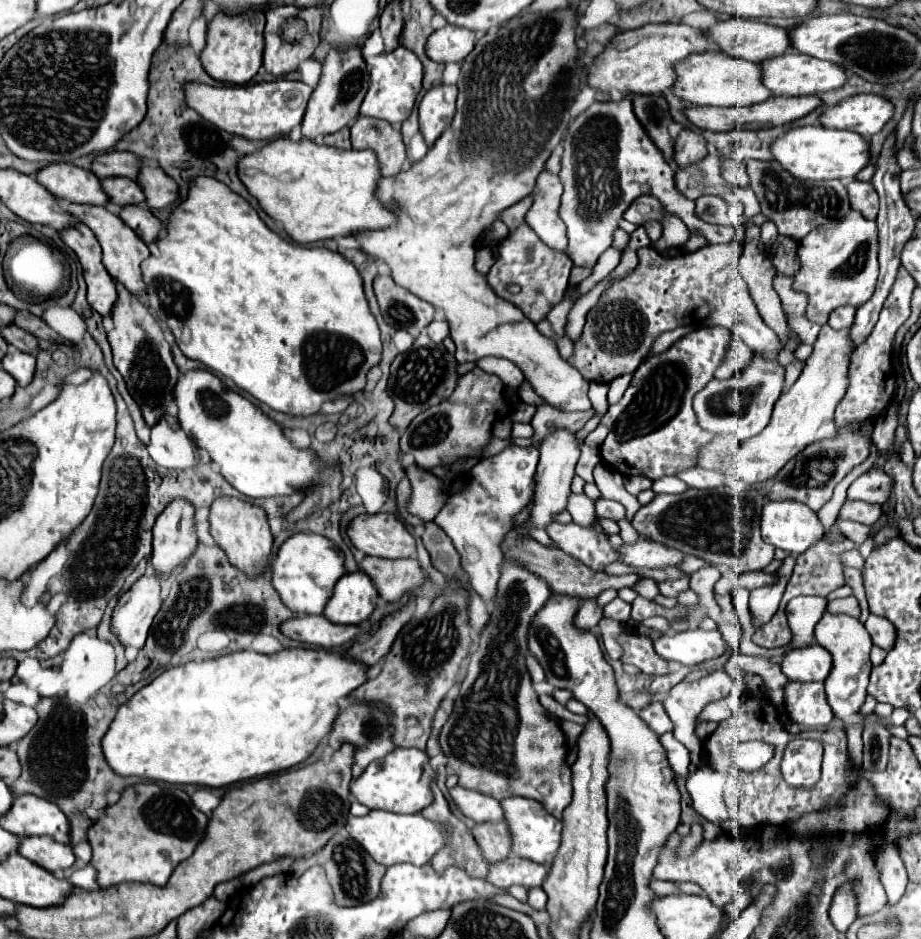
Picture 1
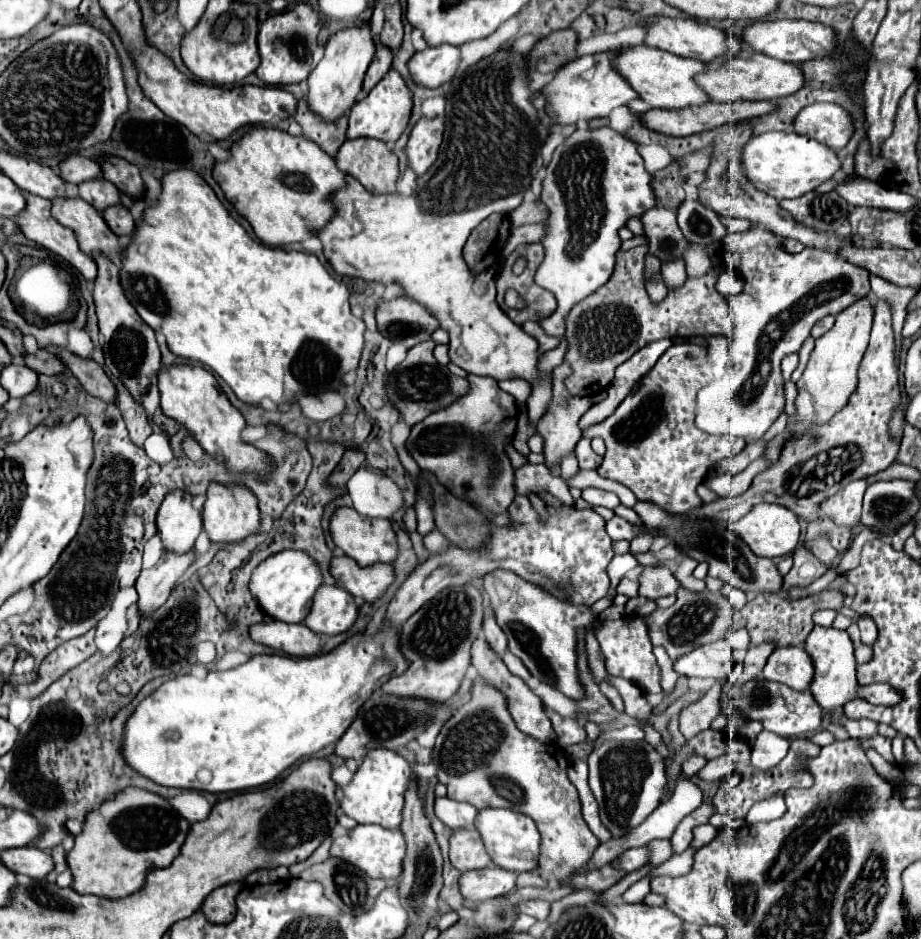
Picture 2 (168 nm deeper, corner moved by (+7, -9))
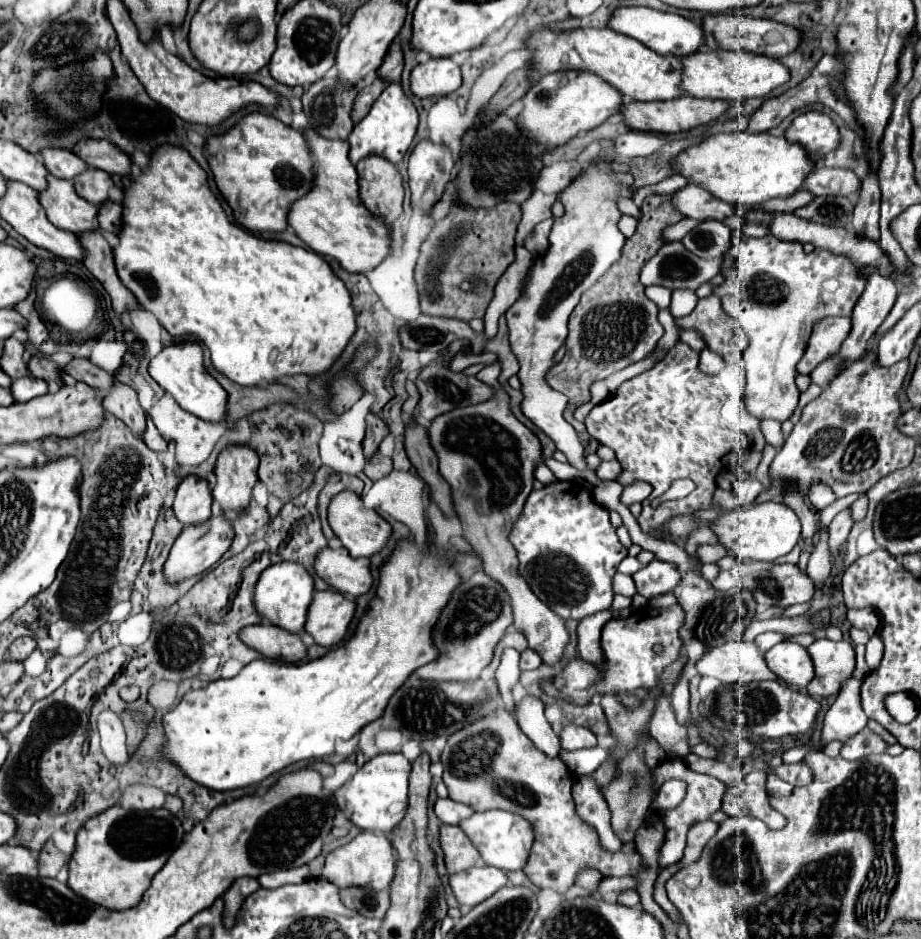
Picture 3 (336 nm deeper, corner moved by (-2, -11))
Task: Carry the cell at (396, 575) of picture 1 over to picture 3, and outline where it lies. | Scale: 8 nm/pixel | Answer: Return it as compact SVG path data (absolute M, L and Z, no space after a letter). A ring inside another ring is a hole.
M345 547L325 549L317 555L315 563L317 575L323 577L331 587L341 593L351 593L355 597L365 595L373 587L371 563L369 559L353 559Z

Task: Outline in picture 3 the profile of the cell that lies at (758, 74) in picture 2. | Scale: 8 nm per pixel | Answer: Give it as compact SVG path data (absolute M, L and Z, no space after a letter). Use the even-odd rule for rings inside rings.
M707 49L701 55L689 55L689 59L681 59L685 63L685 93L701 99L731 99L731 101L747 101L753 97L767 97L781 85L791 79L789 69L767 55L755 55L747 51L729 51L729 49Z

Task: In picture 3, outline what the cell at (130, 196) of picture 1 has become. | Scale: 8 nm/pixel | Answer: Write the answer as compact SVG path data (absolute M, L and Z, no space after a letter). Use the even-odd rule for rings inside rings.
M89 167L89 171L85 171L85 175L79 175L73 183L77 187L77 193L93 205L103 205L109 201L109 189L113 187L109 173Z

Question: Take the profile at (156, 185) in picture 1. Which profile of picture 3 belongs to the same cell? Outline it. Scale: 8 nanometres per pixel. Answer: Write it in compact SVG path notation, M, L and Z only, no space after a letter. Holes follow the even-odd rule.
M81 141L73 151L85 159L89 167L103 169L117 177L131 177L131 159L109 141Z

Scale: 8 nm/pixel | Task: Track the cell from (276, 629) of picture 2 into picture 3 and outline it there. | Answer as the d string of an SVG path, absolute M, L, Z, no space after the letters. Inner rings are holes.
M249 625L241 629L241 639L271 659L299 663L307 657L307 645L297 633L289 633L275 625Z

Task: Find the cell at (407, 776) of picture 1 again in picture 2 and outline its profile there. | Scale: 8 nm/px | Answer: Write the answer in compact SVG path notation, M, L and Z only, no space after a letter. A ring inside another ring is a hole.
M372 749L360 763L352 781L340 789L340 807L356 823L376 823L386 829L398 829L402 821L404 789L412 777L410 763L390 749Z

